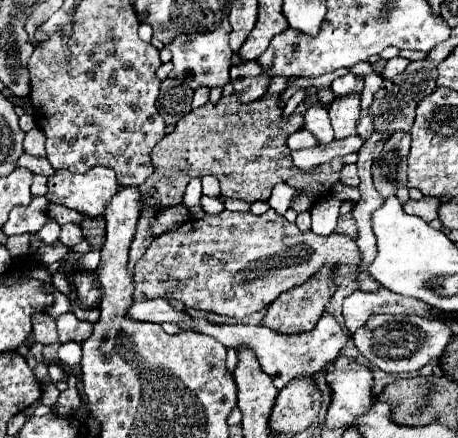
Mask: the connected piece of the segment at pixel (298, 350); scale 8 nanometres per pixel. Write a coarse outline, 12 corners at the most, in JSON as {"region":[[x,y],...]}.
{"region":[[331,314],[303,334],[267,326],[199,332],[227,348],[249,346],[277,390],[339,356],[349,336]]}

